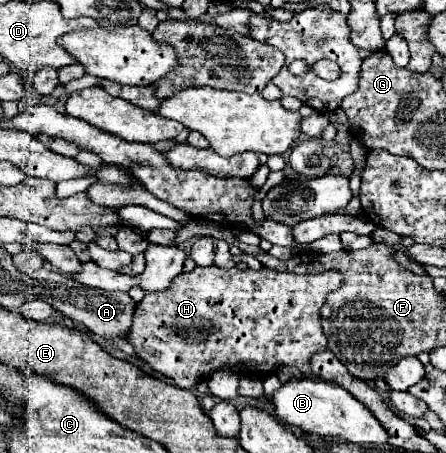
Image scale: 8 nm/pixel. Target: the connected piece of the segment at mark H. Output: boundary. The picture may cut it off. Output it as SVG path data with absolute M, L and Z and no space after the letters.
M196 266L192 272L184 272L174 280L174 286L166 292L146 292L144 300L134 312L134 334L130 344L138 356L148 362L156 372L174 380L176 386L194 390L198 382L206 380L218 368L244 366L256 368L258 376L268 376L278 366L296 366L302 374L310 374L310 356L318 350L326 350L326 338L320 322L320 308L326 294L338 290L342 274L336 270L324 274L288 274L276 270L222 270L218 266Z

